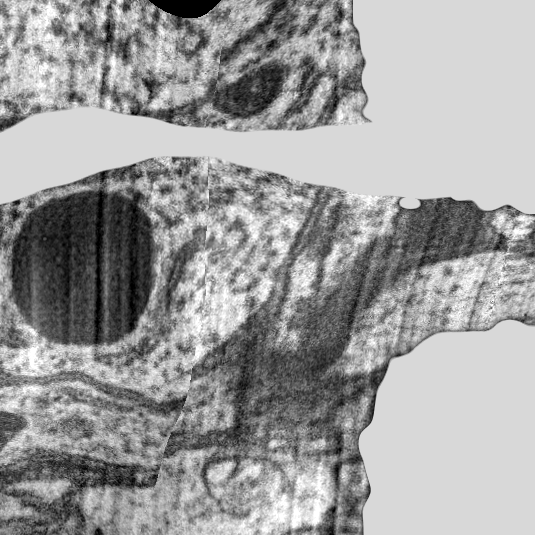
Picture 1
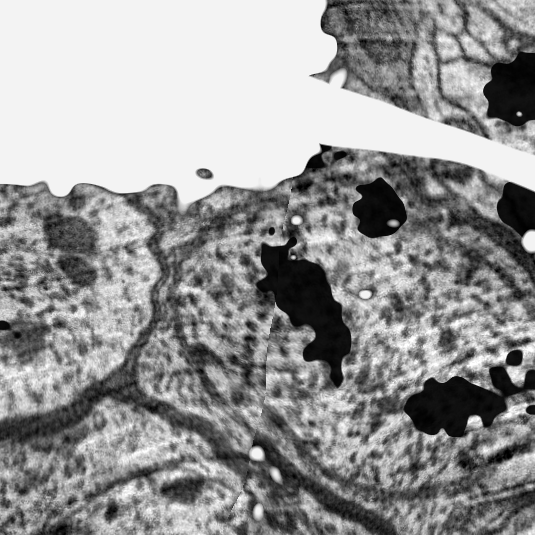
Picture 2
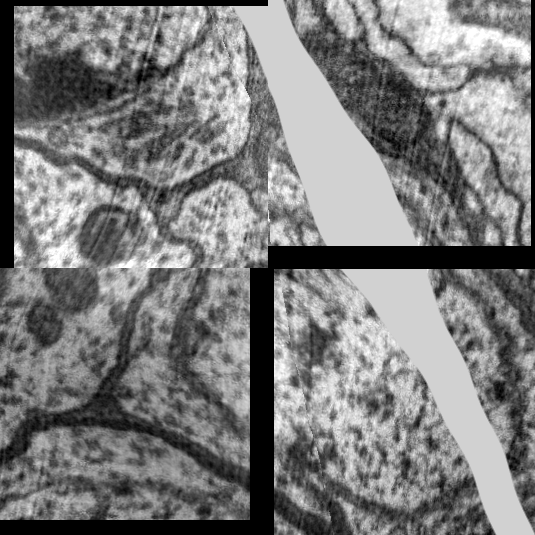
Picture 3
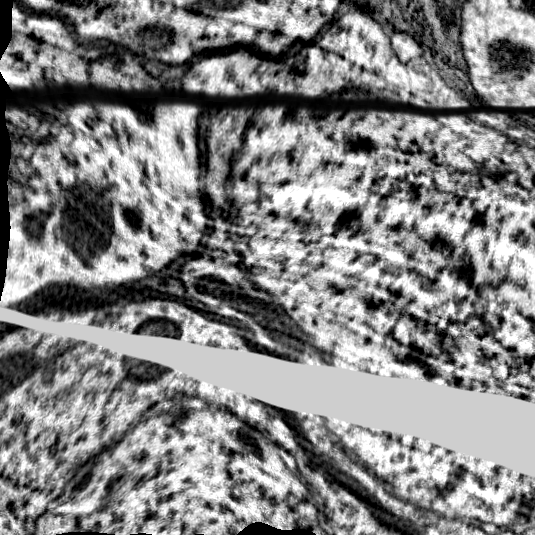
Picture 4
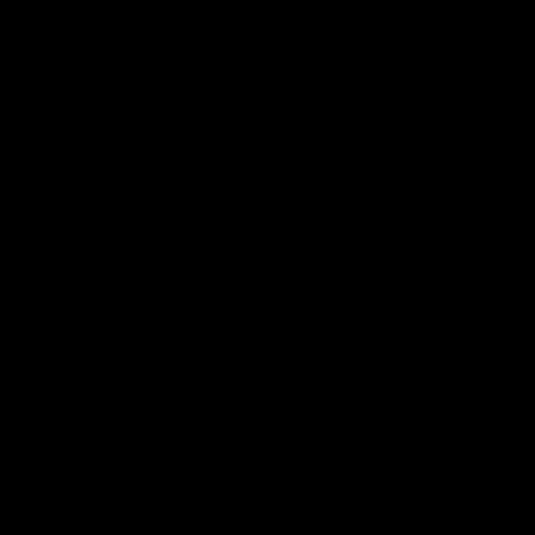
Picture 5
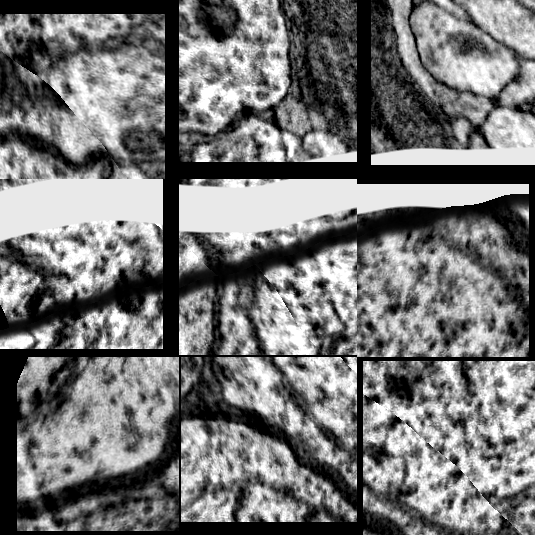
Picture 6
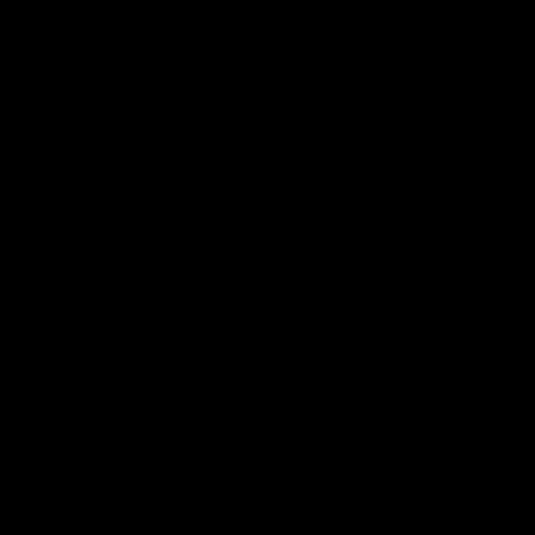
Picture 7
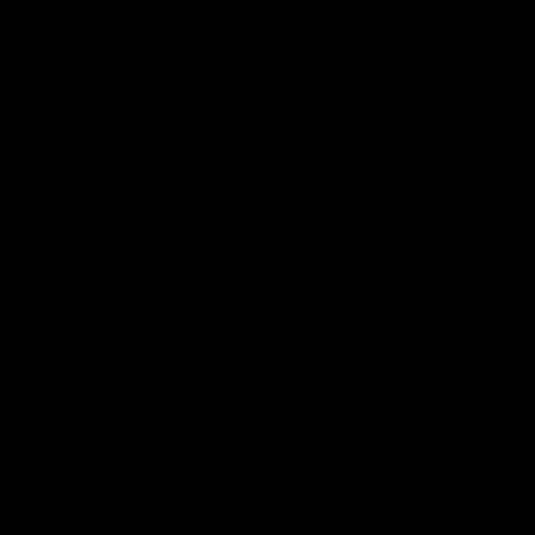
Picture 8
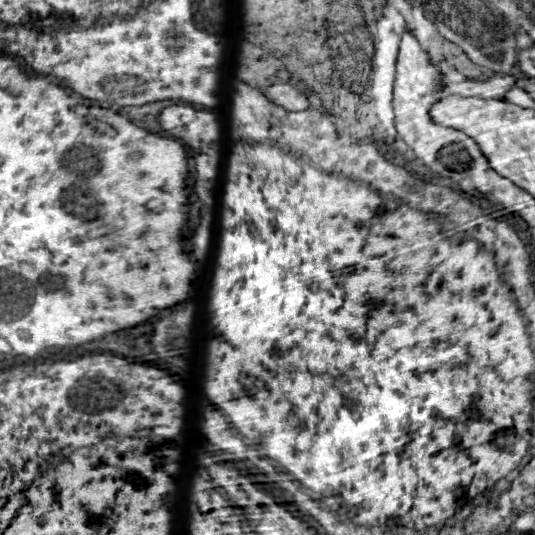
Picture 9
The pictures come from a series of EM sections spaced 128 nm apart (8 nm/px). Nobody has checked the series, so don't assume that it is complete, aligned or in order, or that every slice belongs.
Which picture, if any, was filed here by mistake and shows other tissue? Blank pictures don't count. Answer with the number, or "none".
1

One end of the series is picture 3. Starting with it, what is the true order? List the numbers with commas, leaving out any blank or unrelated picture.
3, 6, 2, 9, 4

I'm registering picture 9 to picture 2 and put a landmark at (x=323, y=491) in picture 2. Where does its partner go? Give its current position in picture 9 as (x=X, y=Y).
(x=261, y=468)

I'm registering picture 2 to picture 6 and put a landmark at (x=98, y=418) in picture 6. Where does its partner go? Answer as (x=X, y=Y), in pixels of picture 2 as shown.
(x=27, y=363)

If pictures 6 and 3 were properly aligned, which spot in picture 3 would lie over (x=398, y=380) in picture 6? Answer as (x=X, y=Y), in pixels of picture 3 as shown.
(x=357, y=393)

